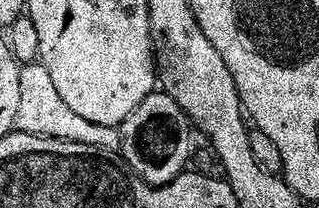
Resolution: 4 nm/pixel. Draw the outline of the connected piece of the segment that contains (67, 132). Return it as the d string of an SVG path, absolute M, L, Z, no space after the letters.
M37 61L21 68L16 130L25 135L62 139L79 145L91 145L114 153L121 150L120 130L107 125L95 125L91 121L86 121L84 117L79 117L79 113L74 113L68 107L67 101L63 101L63 97L59 97L59 89L55 89L55 81L51 81L51 73L47 73L47 69Z

